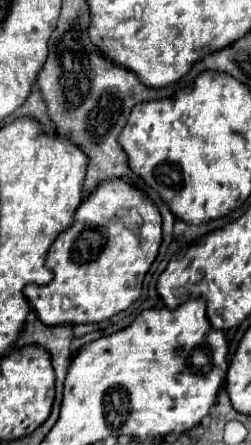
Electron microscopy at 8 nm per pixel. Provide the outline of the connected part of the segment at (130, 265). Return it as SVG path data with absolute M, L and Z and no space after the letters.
M103 180L75 212L75 222L49 248L47 266L55 278L45 284L27 284L23 294L47 326L103 322L129 308L141 294L143 278L161 246L161 214L157 206L135 186L123 180Z

